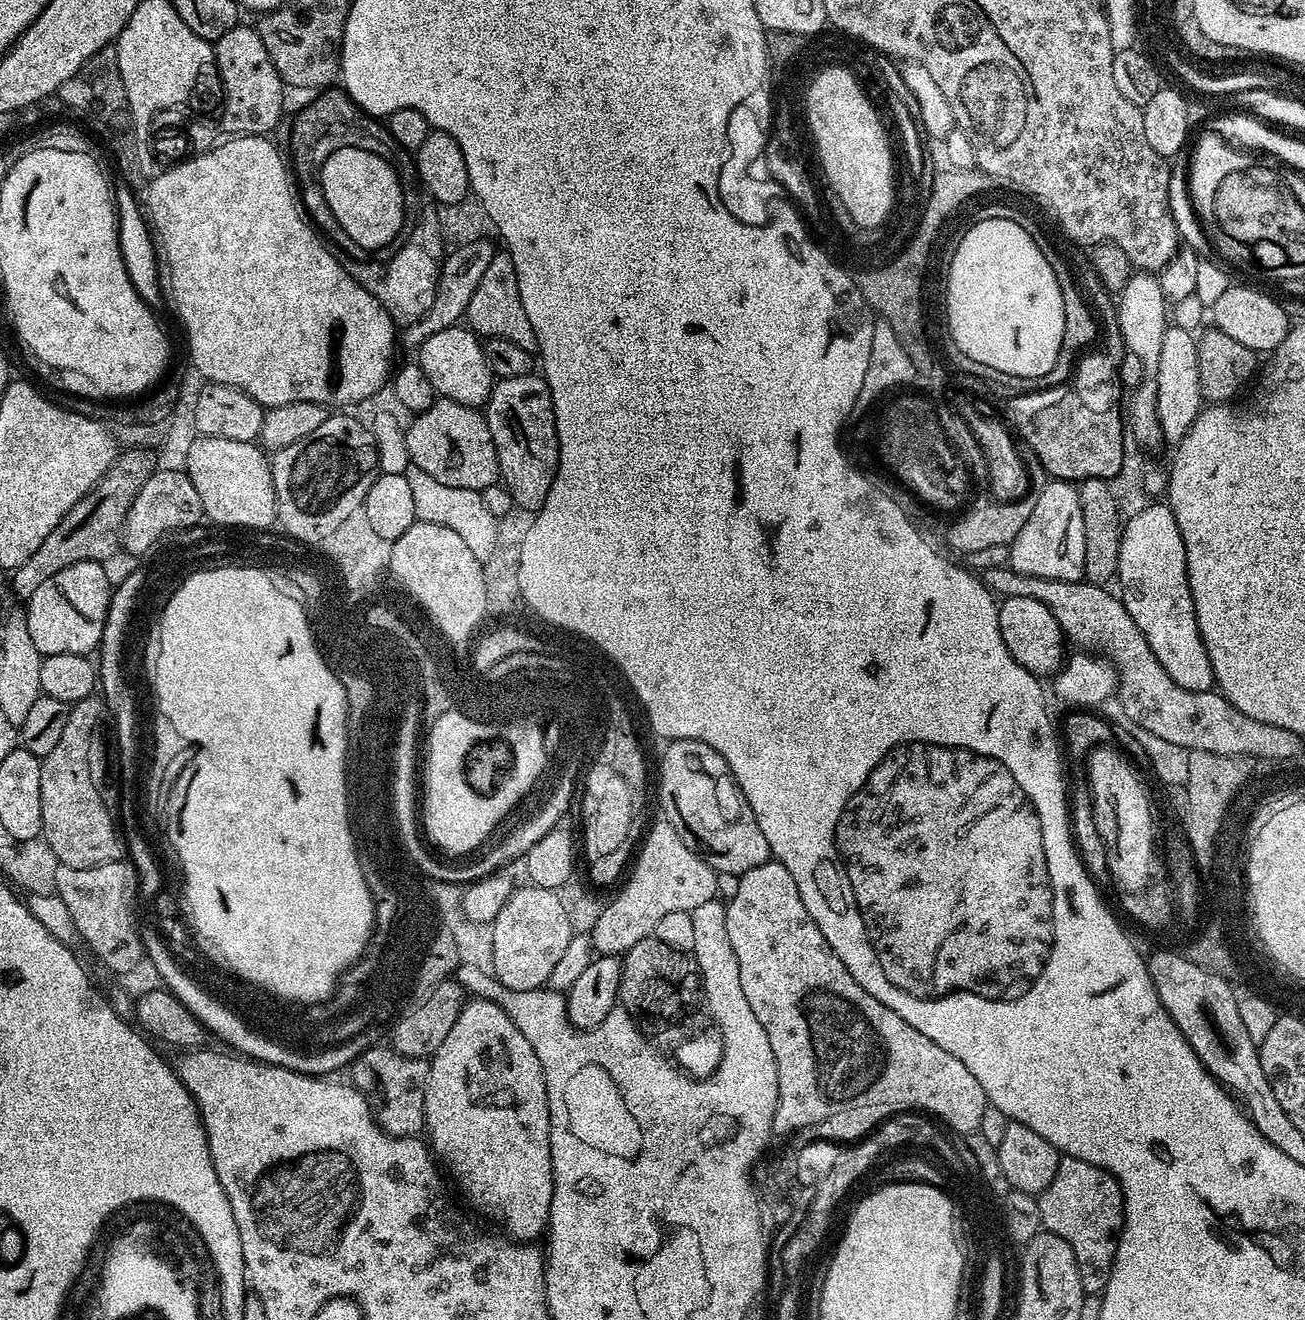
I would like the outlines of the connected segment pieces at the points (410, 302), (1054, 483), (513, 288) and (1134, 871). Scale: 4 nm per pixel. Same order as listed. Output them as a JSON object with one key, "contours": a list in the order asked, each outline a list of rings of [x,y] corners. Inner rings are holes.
{"contours":[[[[432,204],[423,208],[418,222],[414,226],[410,237],[400,252],[390,257],[386,262],[382,260],[356,260],[348,254],[346,248],[332,241],[323,243],[326,252],[334,258],[340,266],[367,293],[378,299],[379,304],[390,314],[393,323],[408,327],[420,321],[433,305],[434,290],[439,276],[439,259],[435,258],[437,252],[436,241],[441,241],[441,224],[439,209]]],[[[1055,478],[1034,496],[1034,510],[1018,538],[1008,545],[1007,567],[1018,574],[1051,580],[1083,580],[1086,562],[1086,530],[1082,530],[1080,490],[1075,483]]],[[[506,250],[497,251],[490,266],[486,266],[486,274],[482,274],[482,282],[478,282],[474,298],[470,298],[466,324],[477,337],[514,342],[514,346],[522,346],[522,350],[527,352],[537,351],[534,326],[530,326],[530,318],[526,318],[526,310],[522,307],[522,294],[518,290],[514,262]]],[[[1094,749],[1088,753],[1086,763],[1088,763],[1088,784],[1092,787],[1090,807],[1094,814],[1096,834],[1102,838],[1106,850],[1107,875],[1116,873],[1116,879],[1120,880],[1126,888],[1139,888],[1147,876],[1149,848],[1151,847],[1147,810],[1149,793],[1144,793],[1144,784],[1136,777],[1133,763],[1124,765],[1124,761],[1113,752],[1098,752]]]]}

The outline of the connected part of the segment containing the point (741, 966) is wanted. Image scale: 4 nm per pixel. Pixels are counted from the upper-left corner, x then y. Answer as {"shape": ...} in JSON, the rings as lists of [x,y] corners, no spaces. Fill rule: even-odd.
{"shape":[[[770,858],[762,866],[754,866],[754,870],[743,872],[735,884],[736,889],[732,892],[732,901],[727,901],[726,904],[726,930],[722,935],[730,938],[734,958],[738,958],[738,978],[742,978],[742,994],[746,994],[746,1002],[750,1002],[750,1010],[754,1010],[754,1018],[758,1018],[758,1022],[762,1022],[762,1030],[766,1030],[766,1038],[770,1038],[770,1050],[774,1050],[774,1066],[778,1066],[778,1106],[774,1110],[772,1119],[773,1133],[777,1137],[788,1136],[791,1132],[792,1135],[798,1134],[806,1126],[814,1126],[818,1122],[822,1122],[822,1118],[831,1118],[833,1114],[839,1114],[842,1110],[854,1110],[858,1106],[877,1107],[881,1110],[889,1108],[892,1111],[889,1113],[892,1114],[904,1114],[900,1112],[908,1112],[911,1108],[917,1108],[920,1112],[929,1112],[930,1115],[937,1116],[946,1127],[953,1128],[954,1131],[961,1132],[961,1134],[978,1132],[983,1111],[989,1105],[978,1078],[974,1078],[974,1074],[970,1074],[970,1070],[966,1070],[966,1066],[962,1066],[962,1062],[958,1062],[958,1058],[954,1058],[954,1054],[942,1050],[942,1046],[938,1046],[938,1042],[934,1042],[930,1038],[926,1038],[926,1034],[914,1030],[914,1026],[910,1026],[910,1022],[906,1022],[898,1014],[894,1014],[894,1010],[890,1010],[890,1006],[882,1006],[882,1002],[878,1002],[878,998],[874,998],[874,994],[866,994],[866,990],[862,990],[862,986],[858,986],[858,982],[854,982],[850,970],[846,970],[846,966],[842,966],[842,958],[838,958],[838,954],[834,954],[834,950],[830,950],[830,942],[826,942],[826,938],[822,938],[822,930],[818,930],[814,918],[810,918],[810,910],[806,910],[806,906],[802,906],[802,898],[798,894],[798,886],[795,884],[790,870],[786,870],[786,866],[782,866]]]}

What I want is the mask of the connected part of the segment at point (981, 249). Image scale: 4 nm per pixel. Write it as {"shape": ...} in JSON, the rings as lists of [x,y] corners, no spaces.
{"shape":[[[995,224],[990,227],[972,228],[971,234],[964,239],[961,252],[956,255],[956,268],[950,270],[950,322],[954,325],[958,347],[964,348],[968,356],[977,356],[984,364],[993,364],[1001,377],[1006,378],[1009,372],[1021,372],[1024,378],[1044,376],[1051,368],[1057,367],[1058,361],[1052,357],[1052,354],[1062,354],[1062,350],[1052,350],[1052,348],[1063,349],[1063,304],[1060,300],[1060,289],[1052,292],[1053,278],[1046,278],[1043,269],[1044,259],[1040,258],[1037,251],[1032,248],[1029,236],[1022,235],[1020,228]]]}

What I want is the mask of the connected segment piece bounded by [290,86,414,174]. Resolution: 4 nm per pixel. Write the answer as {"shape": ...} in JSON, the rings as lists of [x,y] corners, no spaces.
{"shape":[[[332,86],[313,96],[316,97],[292,120],[290,160],[300,160],[300,168],[304,168],[304,164],[324,164],[326,158],[334,154],[334,150],[343,148],[370,150],[382,157],[387,157],[388,151],[391,150],[390,163],[397,173],[404,174],[407,168],[409,171],[413,167],[413,153],[406,151],[402,146],[393,144],[392,135],[388,133],[387,127],[377,117],[361,110],[349,98],[347,92]]]}

